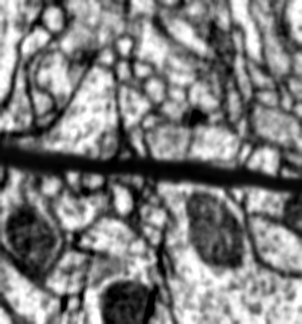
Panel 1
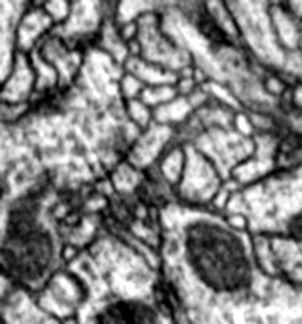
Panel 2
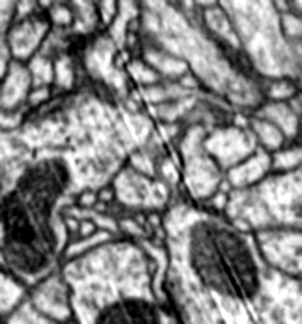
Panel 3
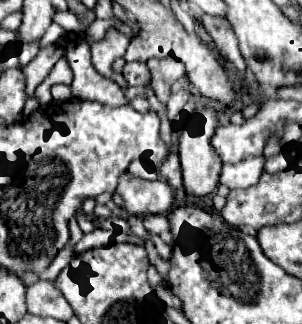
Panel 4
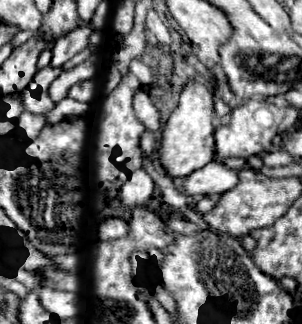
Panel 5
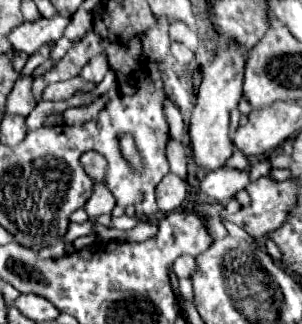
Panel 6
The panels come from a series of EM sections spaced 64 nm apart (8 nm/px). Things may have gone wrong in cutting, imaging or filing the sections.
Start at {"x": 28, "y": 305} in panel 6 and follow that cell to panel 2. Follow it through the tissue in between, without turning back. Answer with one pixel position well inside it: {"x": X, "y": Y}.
{"x": 59, "y": 297}

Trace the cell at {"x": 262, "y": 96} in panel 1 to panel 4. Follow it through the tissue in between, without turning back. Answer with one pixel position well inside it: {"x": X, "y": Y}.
{"x": 300, "y": 93}

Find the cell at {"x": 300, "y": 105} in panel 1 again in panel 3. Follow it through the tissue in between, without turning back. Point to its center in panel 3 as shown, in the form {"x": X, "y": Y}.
{"x": 301, "y": 105}

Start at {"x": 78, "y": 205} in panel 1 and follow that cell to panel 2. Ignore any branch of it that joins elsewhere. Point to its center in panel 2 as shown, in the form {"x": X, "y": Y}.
{"x": 80, "y": 236}

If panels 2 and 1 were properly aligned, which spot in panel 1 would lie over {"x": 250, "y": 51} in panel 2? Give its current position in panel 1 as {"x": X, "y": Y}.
{"x": 248, "y": 69}

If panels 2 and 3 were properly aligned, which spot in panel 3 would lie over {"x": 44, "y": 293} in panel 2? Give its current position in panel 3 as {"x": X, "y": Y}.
{"x": 44, "y": 293}

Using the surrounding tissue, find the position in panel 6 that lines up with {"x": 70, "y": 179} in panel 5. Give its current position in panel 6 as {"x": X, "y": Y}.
{"x": 43, "y": 179}

